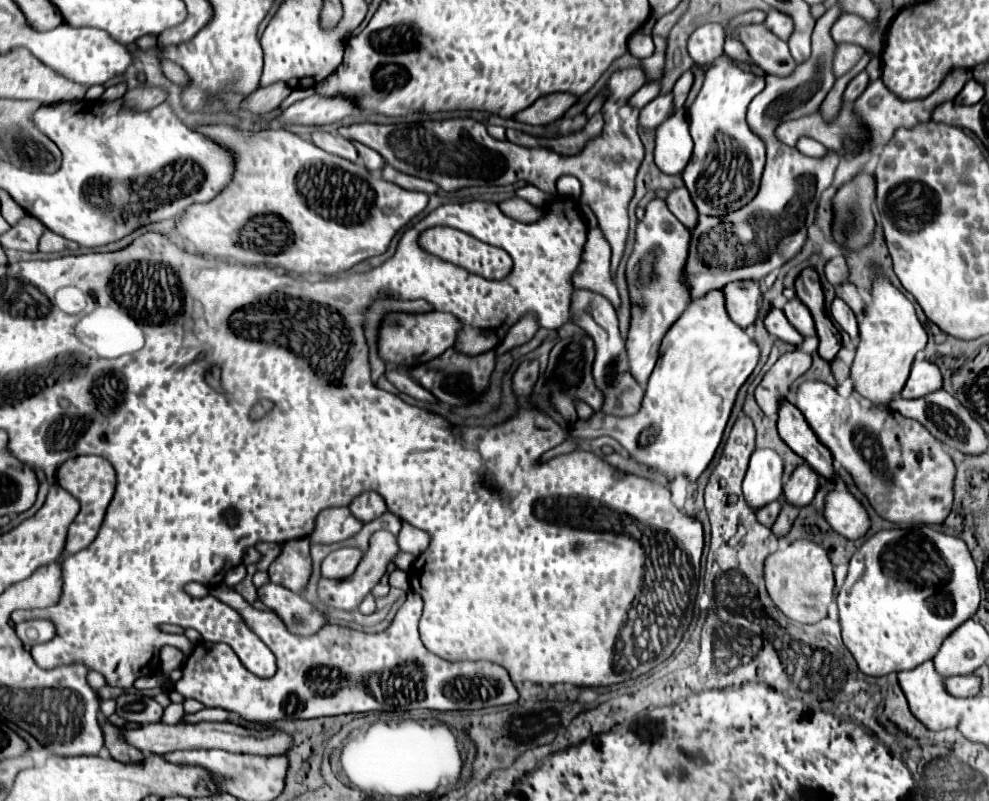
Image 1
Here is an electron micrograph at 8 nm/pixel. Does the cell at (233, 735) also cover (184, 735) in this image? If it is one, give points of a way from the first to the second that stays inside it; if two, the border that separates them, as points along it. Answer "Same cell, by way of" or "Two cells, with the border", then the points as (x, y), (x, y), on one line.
Same cell, by way of (208, 736)

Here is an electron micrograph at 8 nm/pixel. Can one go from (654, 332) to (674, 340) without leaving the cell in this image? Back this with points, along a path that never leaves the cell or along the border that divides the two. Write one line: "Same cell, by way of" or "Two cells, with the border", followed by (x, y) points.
Two cells, with the border (645, 389), (657, 364), (659, 349), (666, 332), (684, 313), (691, 300)

